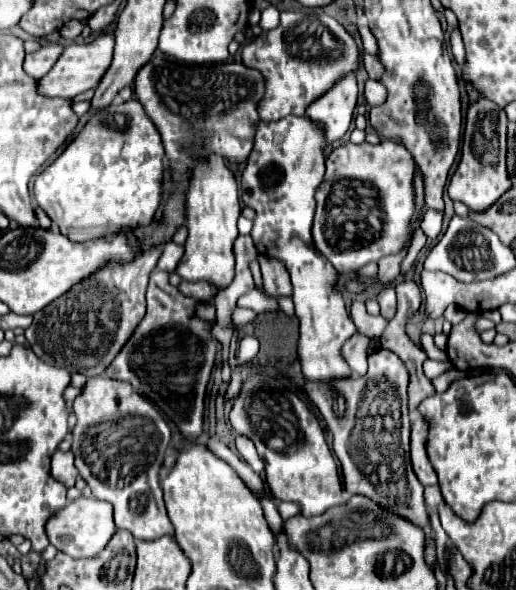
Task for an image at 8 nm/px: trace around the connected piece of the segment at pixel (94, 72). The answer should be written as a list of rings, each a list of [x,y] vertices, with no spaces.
[[[103,32],[99,34],[93,42],[89,44],[73,44],[73,46],[65,46],[63,54],[59,56],[59,60],[55,62],[55,66],[51,68],[51,72],[47,76],[43,76],[41,80],[37,80],[37,88],[41,92],[41,96],[51,96],[51,98],[75,98],[77,94],[95,88],[101,80],[101,76],[107,70],[107,64],[111,62],[113,56],[113,34]]]

